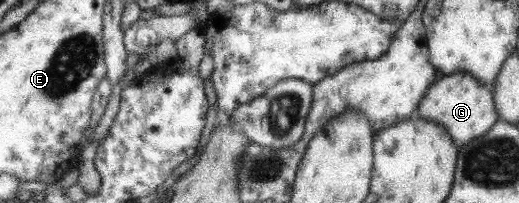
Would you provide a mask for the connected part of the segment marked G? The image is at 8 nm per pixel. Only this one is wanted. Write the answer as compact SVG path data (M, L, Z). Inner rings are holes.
M469 73L442 75L424 94L414 115L445 127L459 148L474 138L483 136L497 122L492 86L479 82Z

